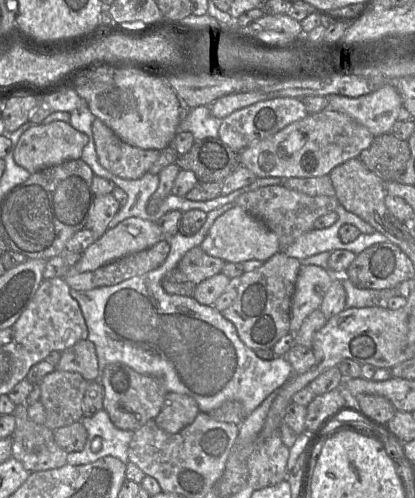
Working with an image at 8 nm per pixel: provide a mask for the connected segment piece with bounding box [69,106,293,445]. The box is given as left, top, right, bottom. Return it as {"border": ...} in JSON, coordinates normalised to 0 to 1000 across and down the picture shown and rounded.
{"border":[[[195,213],[169,227],[166,249],[212,275],[195,319],[234,353],[267,361],[306,390],[306,406],[260,450],[275,458],[311,436],[330,436],[376,446],[412,422],[448,426],[480,420],[499,428],[489,454],[460,474],[427,466],[398,476],[410,504],[395,526],[359,546],[323,554],[270,574],[222,582],[169,582],[198,624],[217,683],[234,709],[243,743],[267,729],[296,729],[325,745],[388,761],[405,787],[424,787],[463,797],[482,827],[506,829],[542,807],[576,807],[588,823],[588,841],[576,851],[571,892],[598,894],[617,886],[643,837],[653,811],[677,779],[704,755],[706,739],[682,715],[655,723],[631,723],[576,679],[561,649],[508,612],[482,610],[465,594],[402,588],[390,576],[393,554],[427,536],[434,520],[458,500],[482,494],[518,442],[566,414],[576,386],[528,392],[501,404],[460,404],[446,394],[407,390],[371,430],[354,426],[354,408],[383,371],[378,349],[354,345],[335,359],[289,357],[236,323],[222,267],[222,247],[231,235],[212,213]]]}

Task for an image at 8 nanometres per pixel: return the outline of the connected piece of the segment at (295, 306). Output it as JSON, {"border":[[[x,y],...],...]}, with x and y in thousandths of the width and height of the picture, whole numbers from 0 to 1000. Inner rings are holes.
{"border":[[[761,532],[725,536],[701,602],[699,669],[713,669],[733,641],[771,618],[805,554],[819,552]]]}

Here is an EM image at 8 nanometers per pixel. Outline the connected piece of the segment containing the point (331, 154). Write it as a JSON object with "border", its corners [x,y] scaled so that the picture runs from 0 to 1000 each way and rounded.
{"border":[[[793,219],[742,229],[667,267],[605,287],[581,303],[583,333],[622,357],[733,357],[793,351],[798,341],[887,297],[901,273],[839,231]]]}

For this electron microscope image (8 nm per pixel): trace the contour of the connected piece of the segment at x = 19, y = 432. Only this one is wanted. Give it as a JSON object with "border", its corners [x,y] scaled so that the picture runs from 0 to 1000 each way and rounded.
{"border":[[[39,813],[29,833],[36,861],[27,876],[27,916],[63,944],[92,948],[161,932],[164,910],[135,892],[128,865],[72,843],[63,813]]]}

